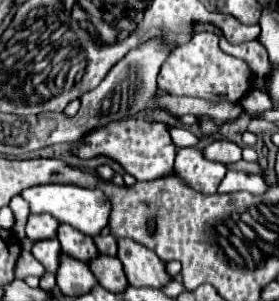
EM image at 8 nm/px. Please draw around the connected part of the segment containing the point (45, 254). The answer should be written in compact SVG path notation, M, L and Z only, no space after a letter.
M42 239L42 241L36 241L32 245L32 251L34 251L34 257L52 273L56 273L58 269L58 253L62 251L60 245L58 245L58 239Z

